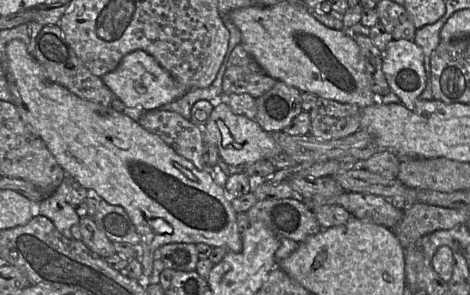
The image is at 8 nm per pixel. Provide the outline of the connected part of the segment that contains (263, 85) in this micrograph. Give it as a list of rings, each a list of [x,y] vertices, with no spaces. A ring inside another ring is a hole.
[[[240,43],[233,49],[228,60],[223,76],[222,99],[233,94],[249,94],[257,99],[277,82]]]

